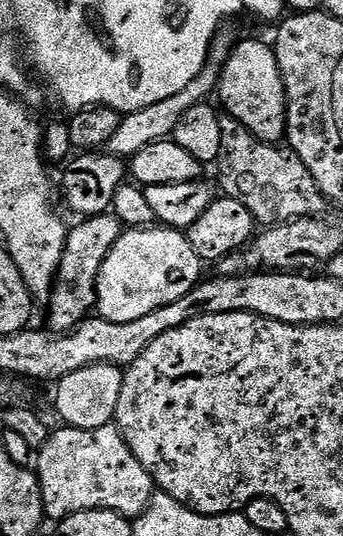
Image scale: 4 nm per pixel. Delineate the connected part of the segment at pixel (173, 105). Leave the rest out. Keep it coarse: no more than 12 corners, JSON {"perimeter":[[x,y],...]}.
{"perimeter":[[220,31],[205,67],[177,95],[126,114],[105,146],[130,159],[168,140],[216,92],[237,37]]}

